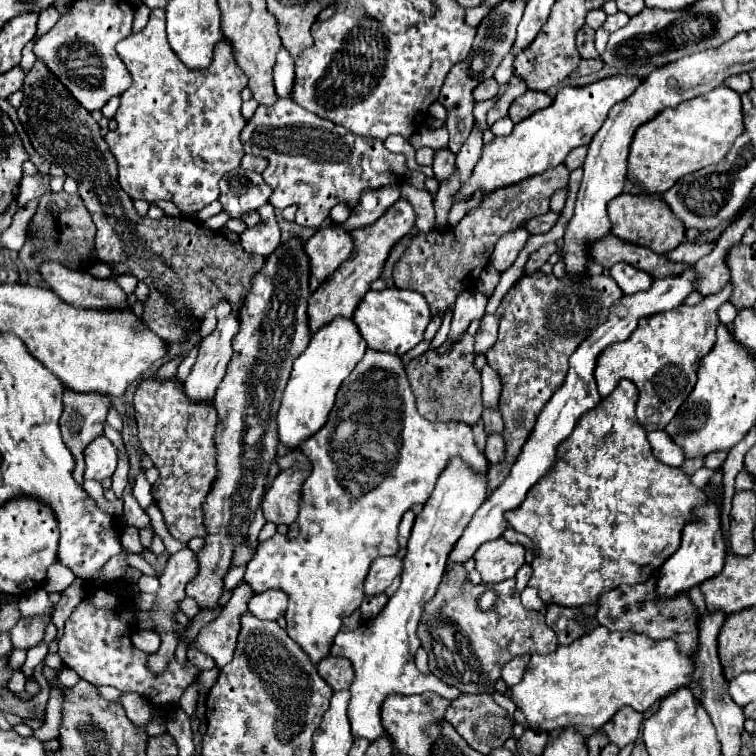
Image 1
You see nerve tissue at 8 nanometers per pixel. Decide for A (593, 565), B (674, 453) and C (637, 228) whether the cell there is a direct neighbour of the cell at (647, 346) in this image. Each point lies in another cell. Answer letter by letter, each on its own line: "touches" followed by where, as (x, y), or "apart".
A: touches (636, 401)
B: touches (655, 430)
C: apart

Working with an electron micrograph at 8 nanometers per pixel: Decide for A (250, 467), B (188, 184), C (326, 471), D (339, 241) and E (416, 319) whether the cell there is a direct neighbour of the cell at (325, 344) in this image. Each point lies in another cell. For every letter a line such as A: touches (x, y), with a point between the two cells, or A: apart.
A: touches (285, 386)
B: apart
C: touches (335, 400)
D: apart
E: touches (359, 333)

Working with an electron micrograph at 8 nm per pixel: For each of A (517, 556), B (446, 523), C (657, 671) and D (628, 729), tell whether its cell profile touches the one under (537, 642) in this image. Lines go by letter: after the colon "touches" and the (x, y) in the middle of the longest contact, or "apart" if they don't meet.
A: touches (498, 581)
B: touches (423, 610)
C: touches (546, 653)
D: apart

